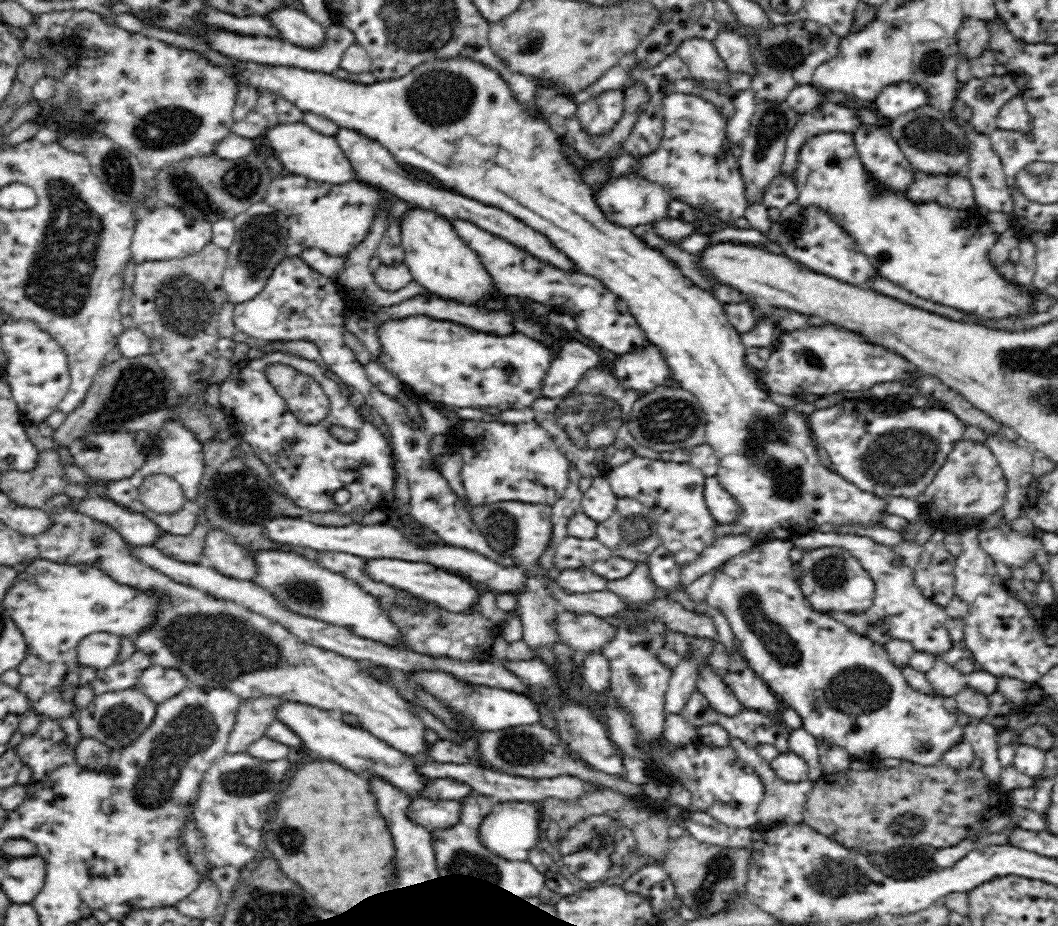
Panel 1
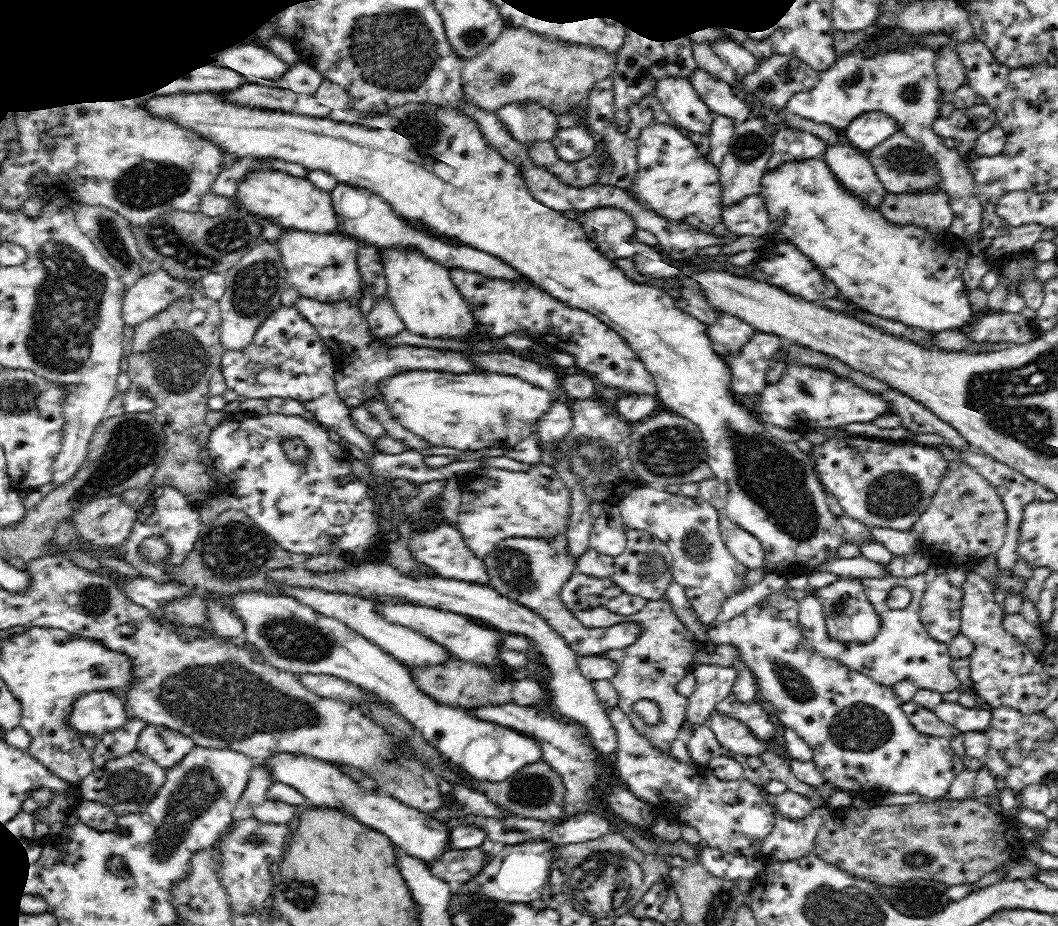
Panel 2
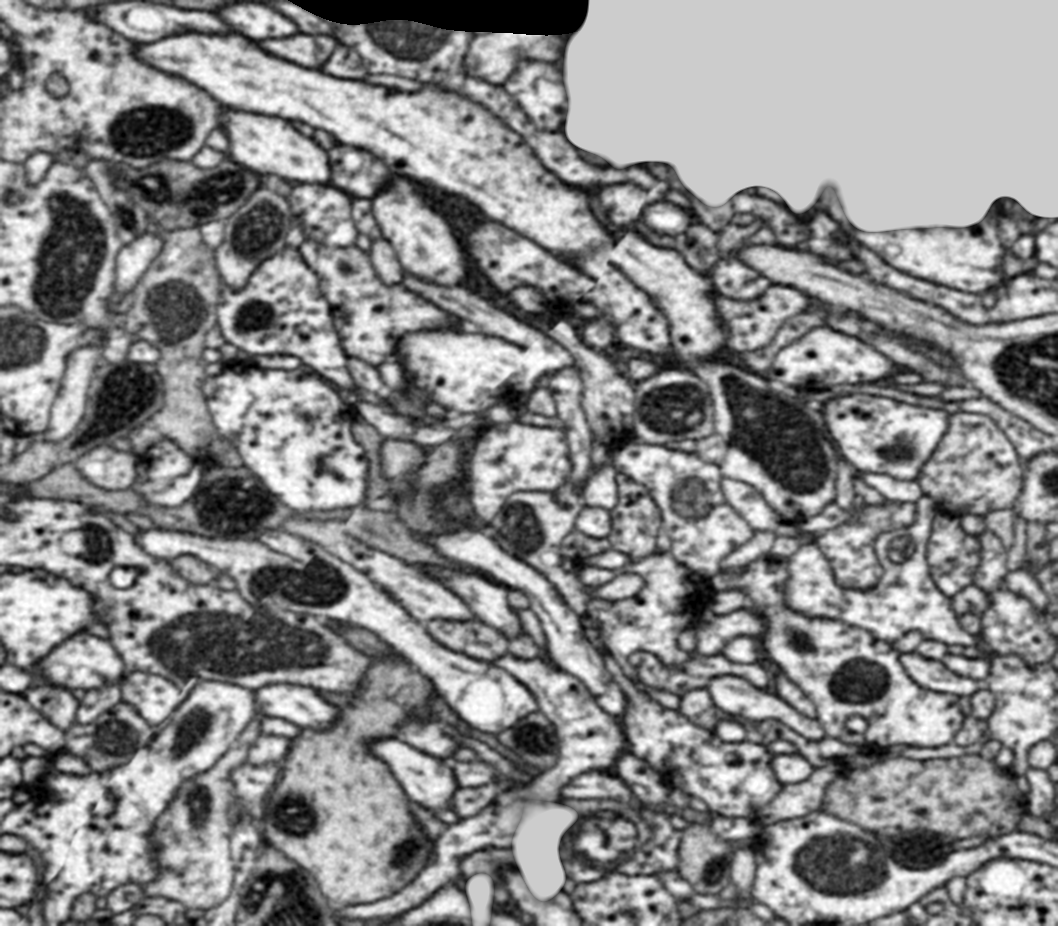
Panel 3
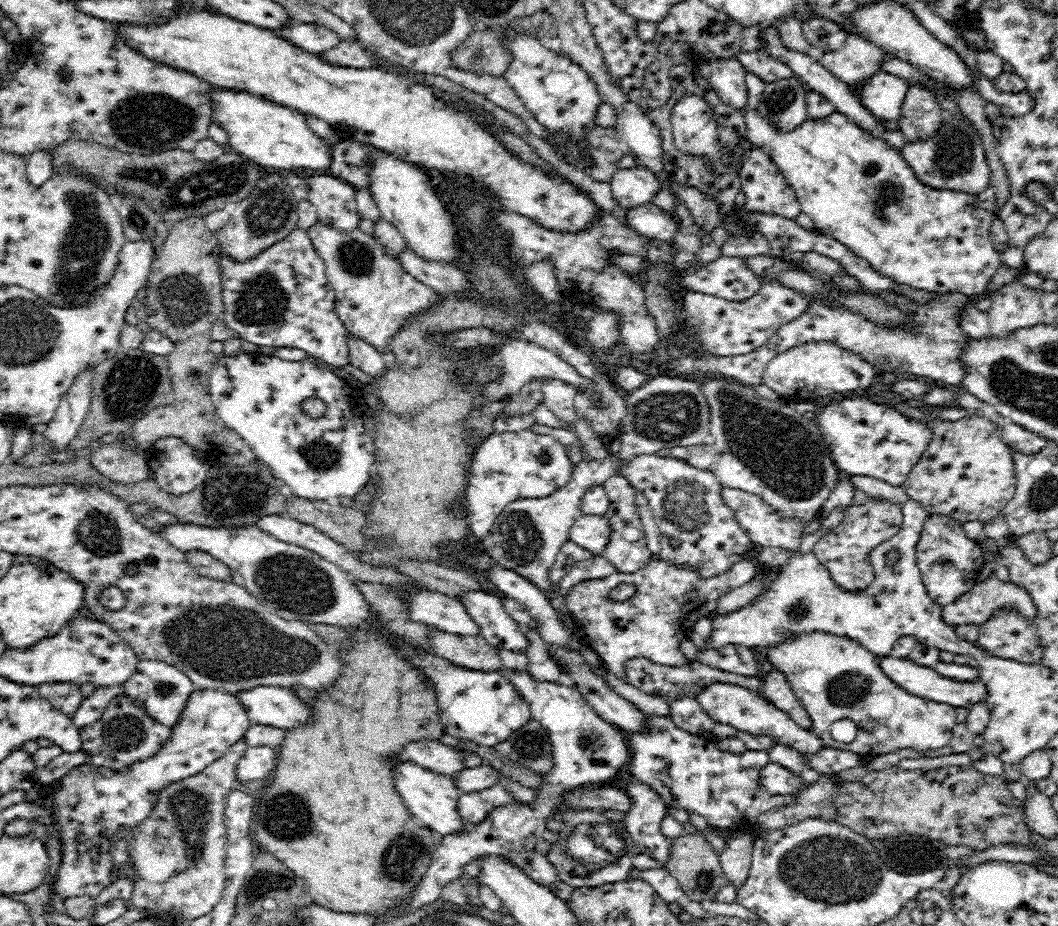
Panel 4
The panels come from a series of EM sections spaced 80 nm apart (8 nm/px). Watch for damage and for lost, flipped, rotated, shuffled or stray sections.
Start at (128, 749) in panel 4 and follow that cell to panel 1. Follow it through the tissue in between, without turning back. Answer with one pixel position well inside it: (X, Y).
(116, 717)

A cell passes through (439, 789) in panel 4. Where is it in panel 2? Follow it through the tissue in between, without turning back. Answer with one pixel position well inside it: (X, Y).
(419, 836)

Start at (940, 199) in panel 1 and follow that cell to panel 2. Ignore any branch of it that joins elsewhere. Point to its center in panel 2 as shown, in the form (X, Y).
(931, 210)

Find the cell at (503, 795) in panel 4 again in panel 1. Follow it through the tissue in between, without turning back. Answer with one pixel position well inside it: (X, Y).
(433, 815)

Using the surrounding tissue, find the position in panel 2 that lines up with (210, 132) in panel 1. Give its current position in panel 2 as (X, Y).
(199, 189)

